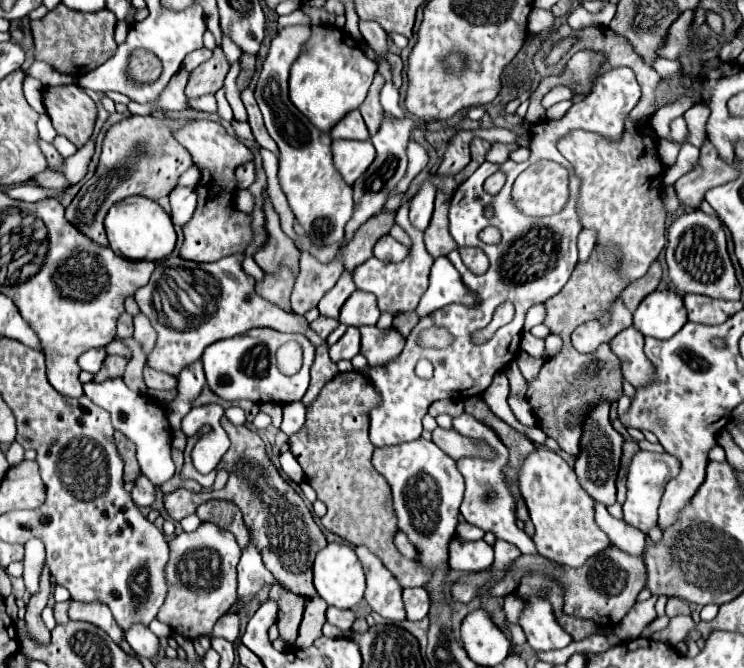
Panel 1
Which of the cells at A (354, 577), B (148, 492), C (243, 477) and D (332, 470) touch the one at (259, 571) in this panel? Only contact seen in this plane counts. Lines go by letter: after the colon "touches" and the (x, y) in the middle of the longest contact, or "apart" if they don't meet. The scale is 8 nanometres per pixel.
A: apart
B: apart
C: touches (263, 561)
D: apart

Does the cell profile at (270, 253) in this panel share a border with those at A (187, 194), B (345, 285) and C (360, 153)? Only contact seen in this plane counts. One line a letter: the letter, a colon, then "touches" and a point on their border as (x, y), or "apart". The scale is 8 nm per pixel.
A: apart
B: apart
C: apart

